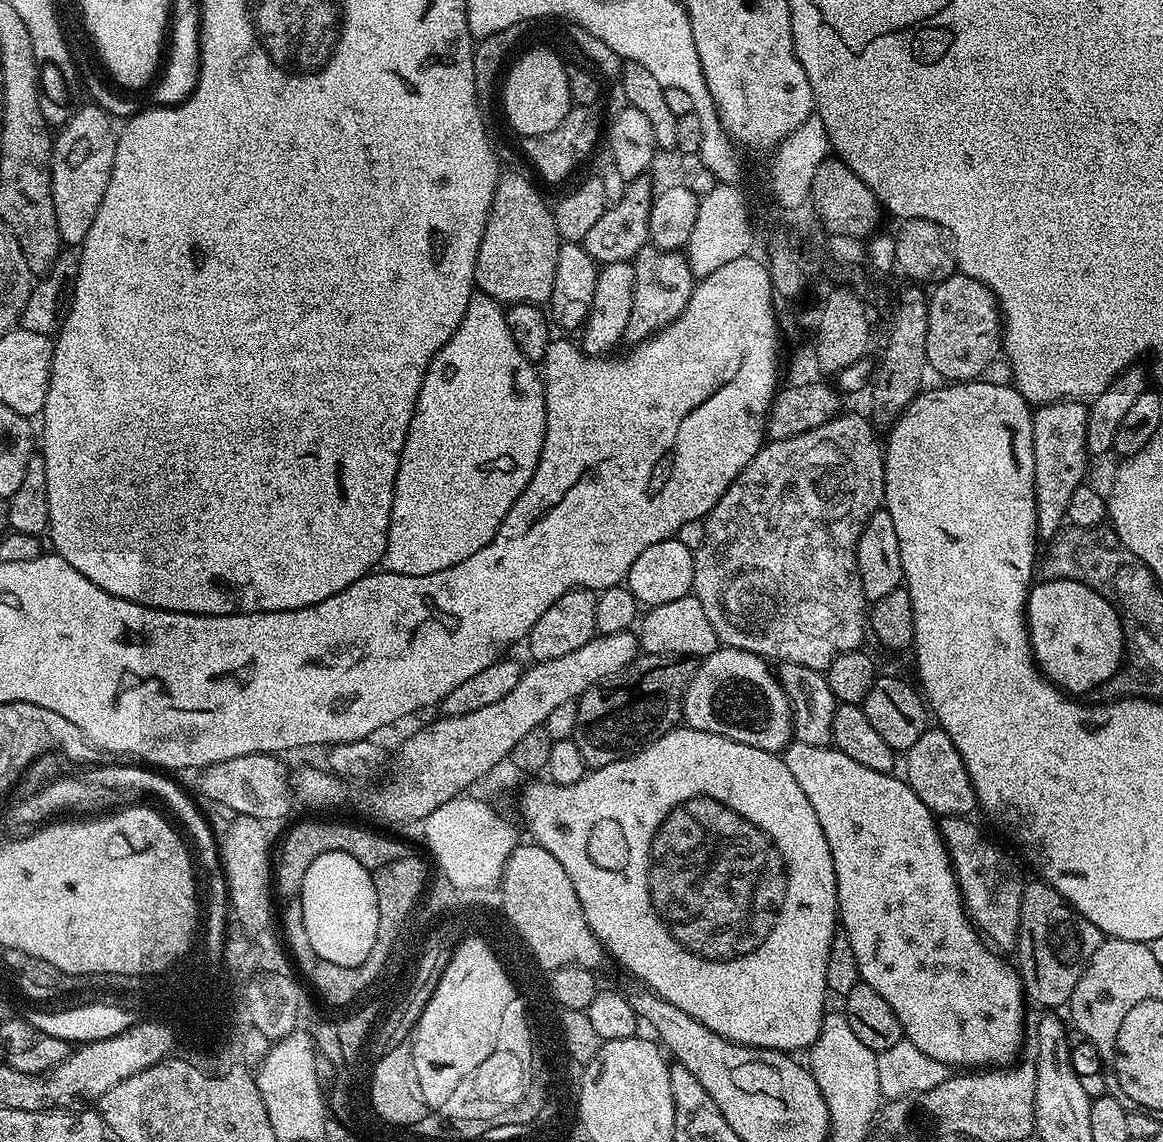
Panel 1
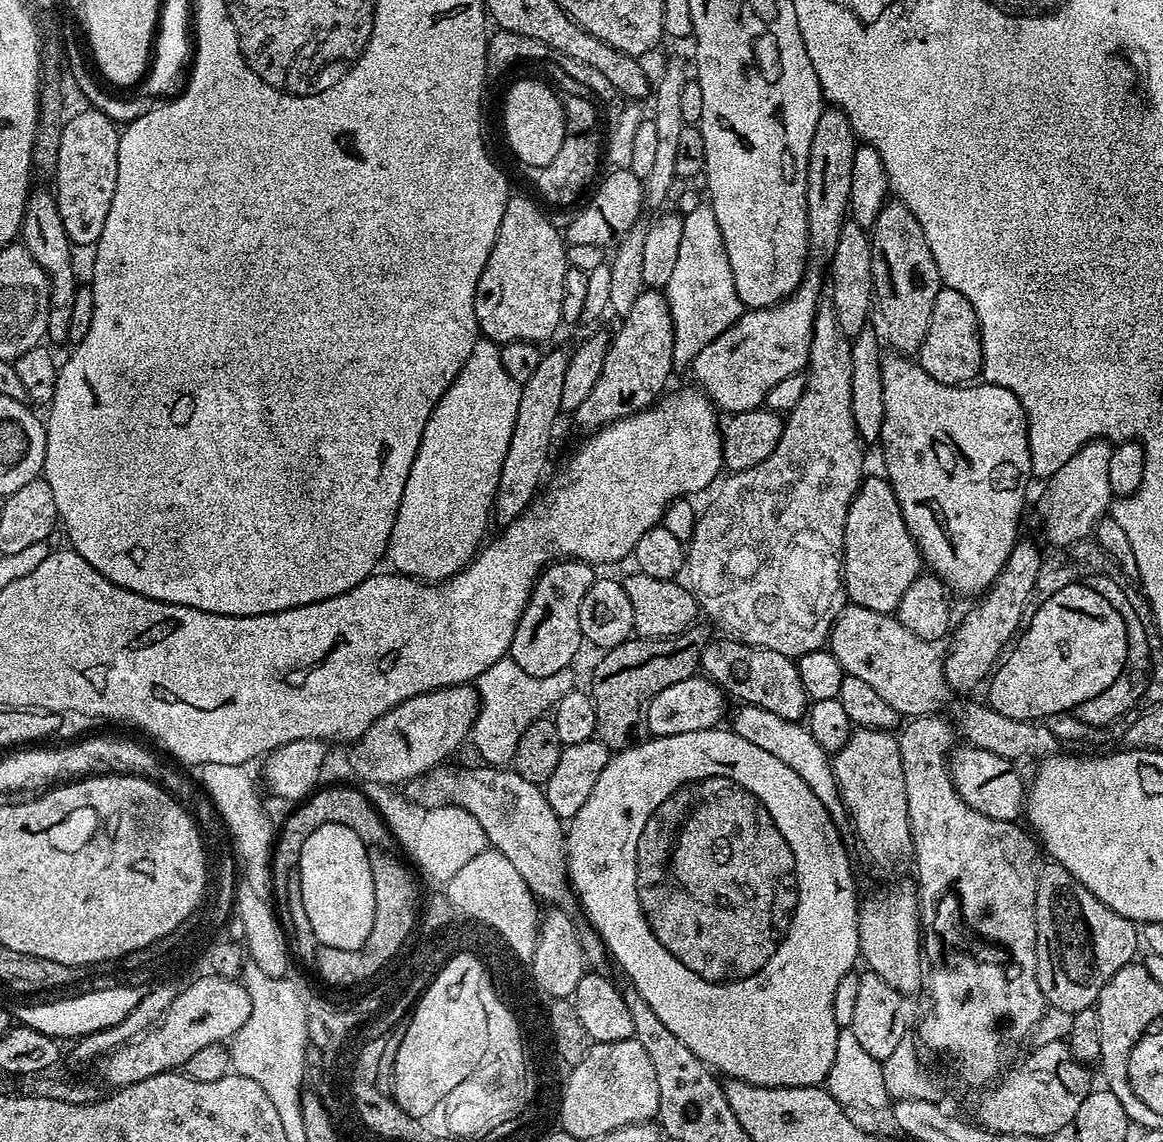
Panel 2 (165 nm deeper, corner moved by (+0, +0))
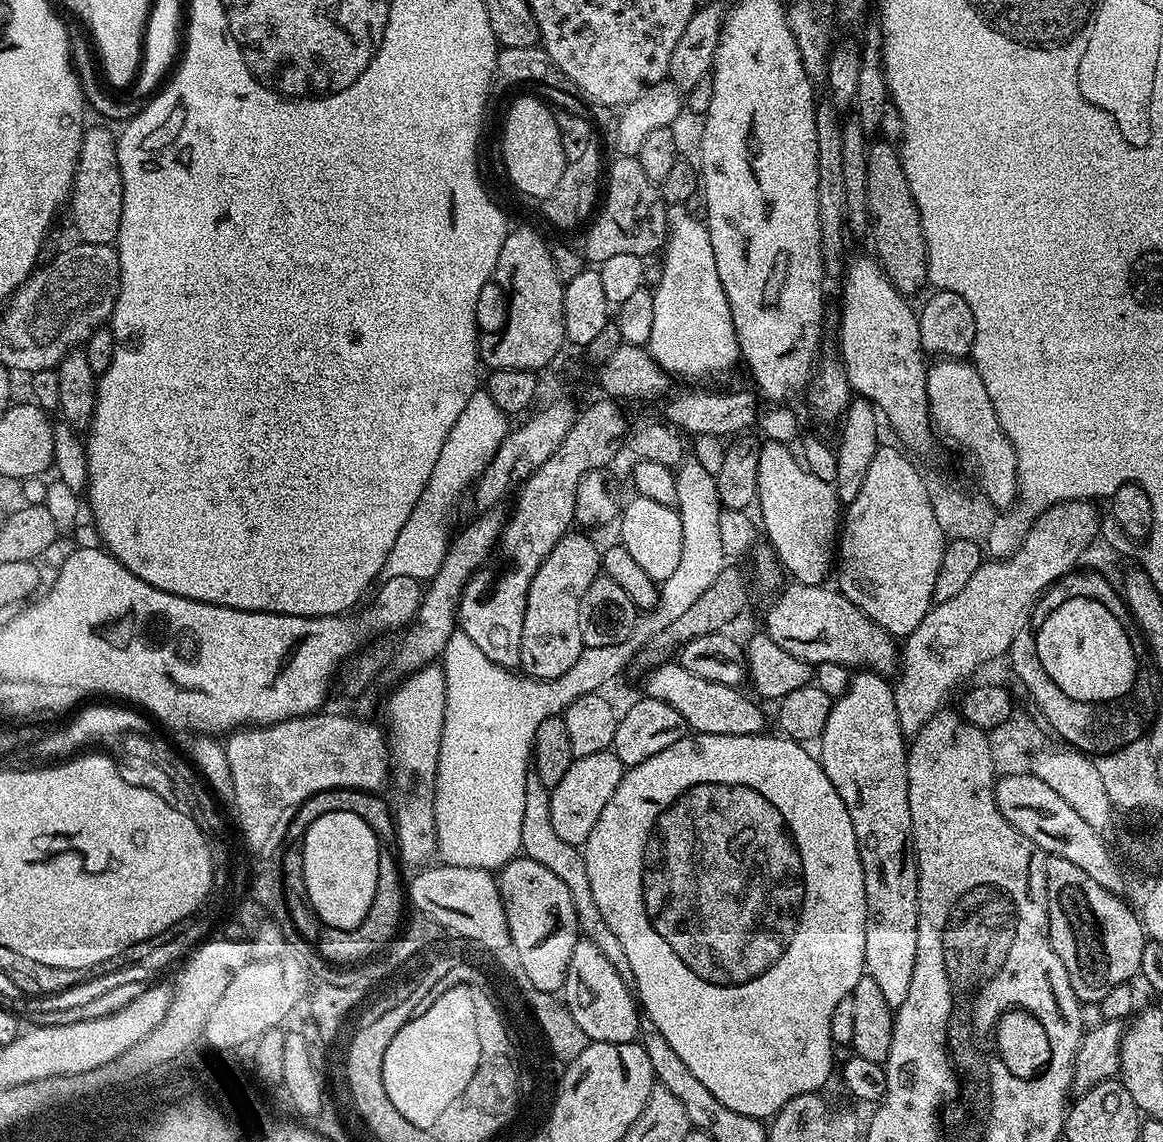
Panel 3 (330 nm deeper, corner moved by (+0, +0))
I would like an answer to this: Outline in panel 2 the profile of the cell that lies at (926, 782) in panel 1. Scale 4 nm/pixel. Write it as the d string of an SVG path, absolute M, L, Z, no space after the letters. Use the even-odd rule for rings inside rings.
M957 747L948 761L949 778L962 802L987 818L1019 821L1026 808L1026 780L1016 773L1017 765L987 750L963 747Z

